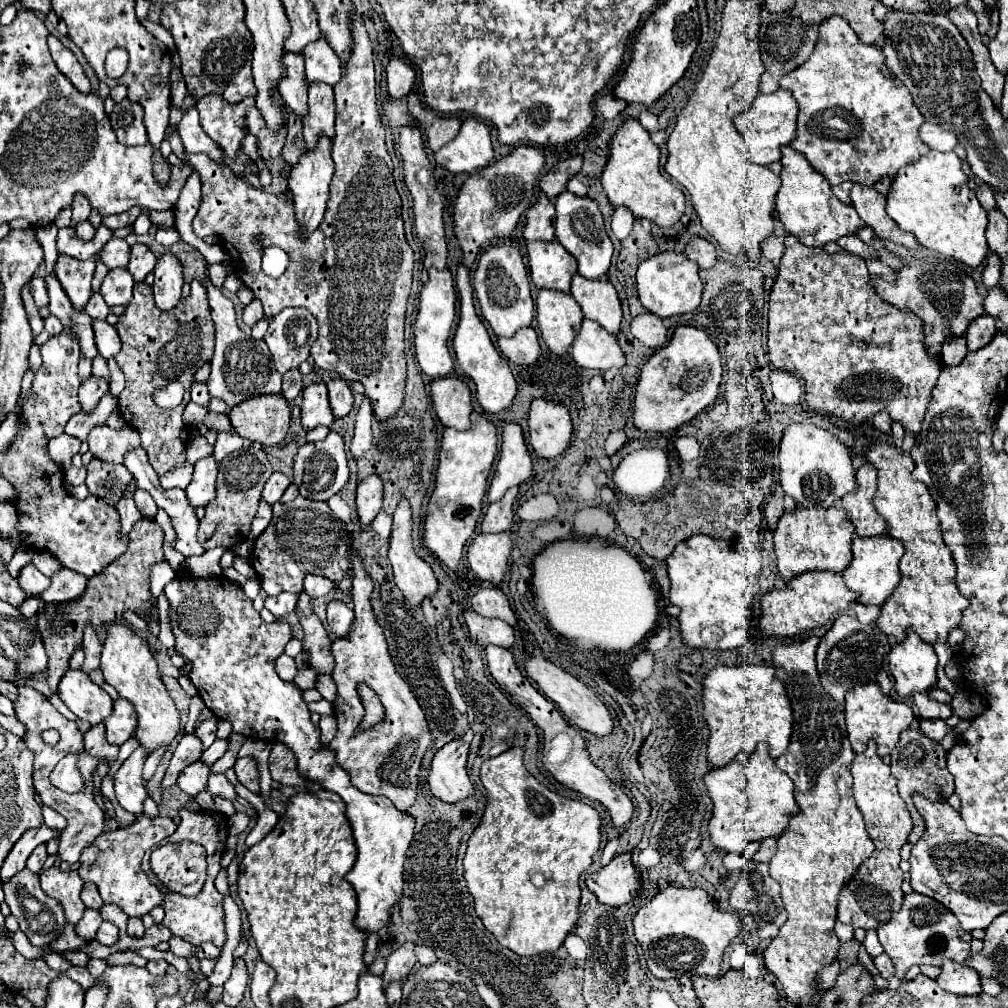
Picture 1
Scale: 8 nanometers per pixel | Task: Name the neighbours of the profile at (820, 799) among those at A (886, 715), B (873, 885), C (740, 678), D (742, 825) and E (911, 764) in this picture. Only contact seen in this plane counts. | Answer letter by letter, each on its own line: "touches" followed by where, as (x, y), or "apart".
A: touches (846, 730)
B: touches (865, 829)
C: touches (791, 707)
D: touches (793, 795)
E: apart

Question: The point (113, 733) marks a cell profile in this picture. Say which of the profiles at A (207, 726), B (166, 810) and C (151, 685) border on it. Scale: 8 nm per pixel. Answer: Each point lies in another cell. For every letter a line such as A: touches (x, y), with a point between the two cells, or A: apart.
A: apart
B: apart
C: touches (134, 710)

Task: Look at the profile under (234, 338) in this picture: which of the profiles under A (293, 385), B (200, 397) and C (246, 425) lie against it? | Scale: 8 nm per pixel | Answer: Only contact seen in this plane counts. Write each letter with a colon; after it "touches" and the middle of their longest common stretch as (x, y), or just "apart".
A: touches (281, 383)
B: touches (207, 389)
C: touches (254, 395)

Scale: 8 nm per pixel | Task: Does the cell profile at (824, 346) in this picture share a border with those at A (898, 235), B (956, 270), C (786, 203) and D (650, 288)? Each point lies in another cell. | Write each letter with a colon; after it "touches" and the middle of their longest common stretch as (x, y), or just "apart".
A: apart
B: touches (907, 309)
C: touches (803, 243)
D: apart

